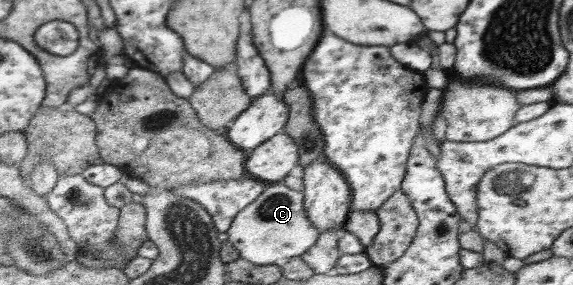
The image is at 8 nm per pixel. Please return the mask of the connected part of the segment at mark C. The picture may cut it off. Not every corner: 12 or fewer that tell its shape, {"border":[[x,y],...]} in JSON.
{"border":[[268,184],[226,234],[264,266],[302,257],[321,232],[304,191]]}

